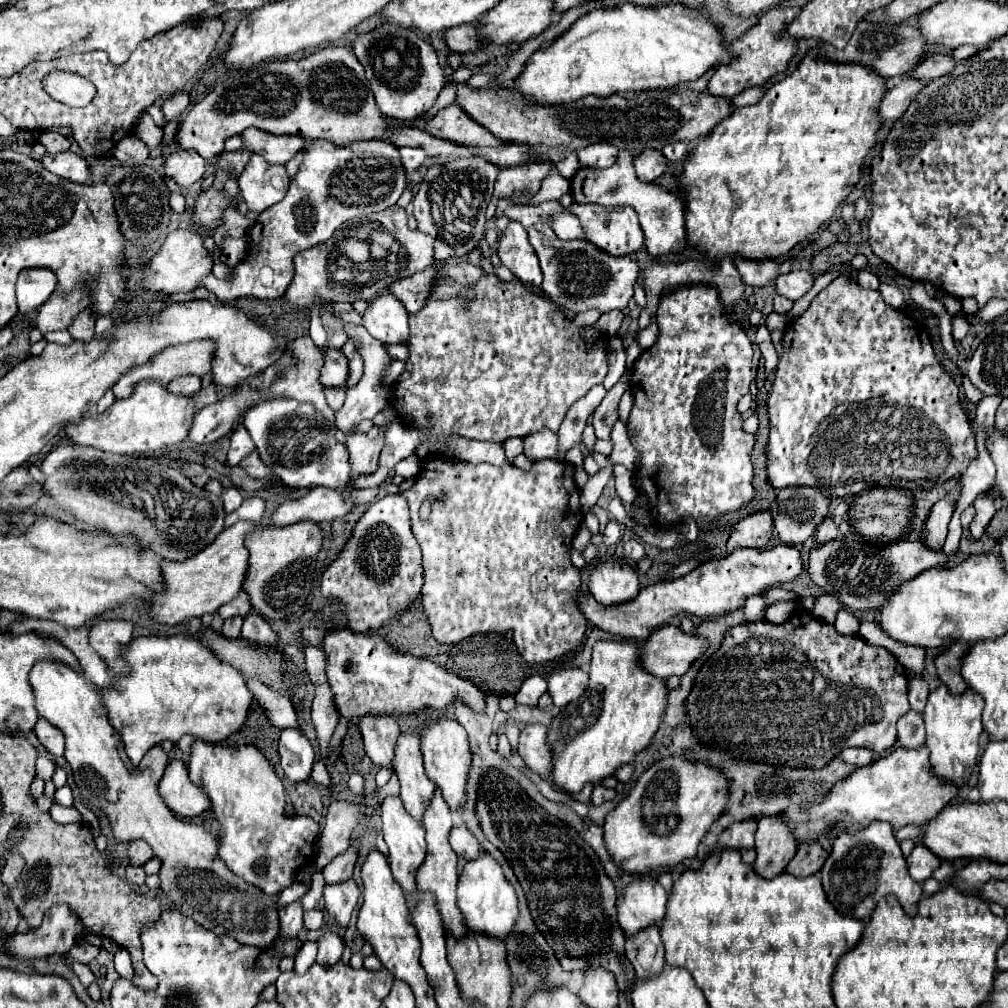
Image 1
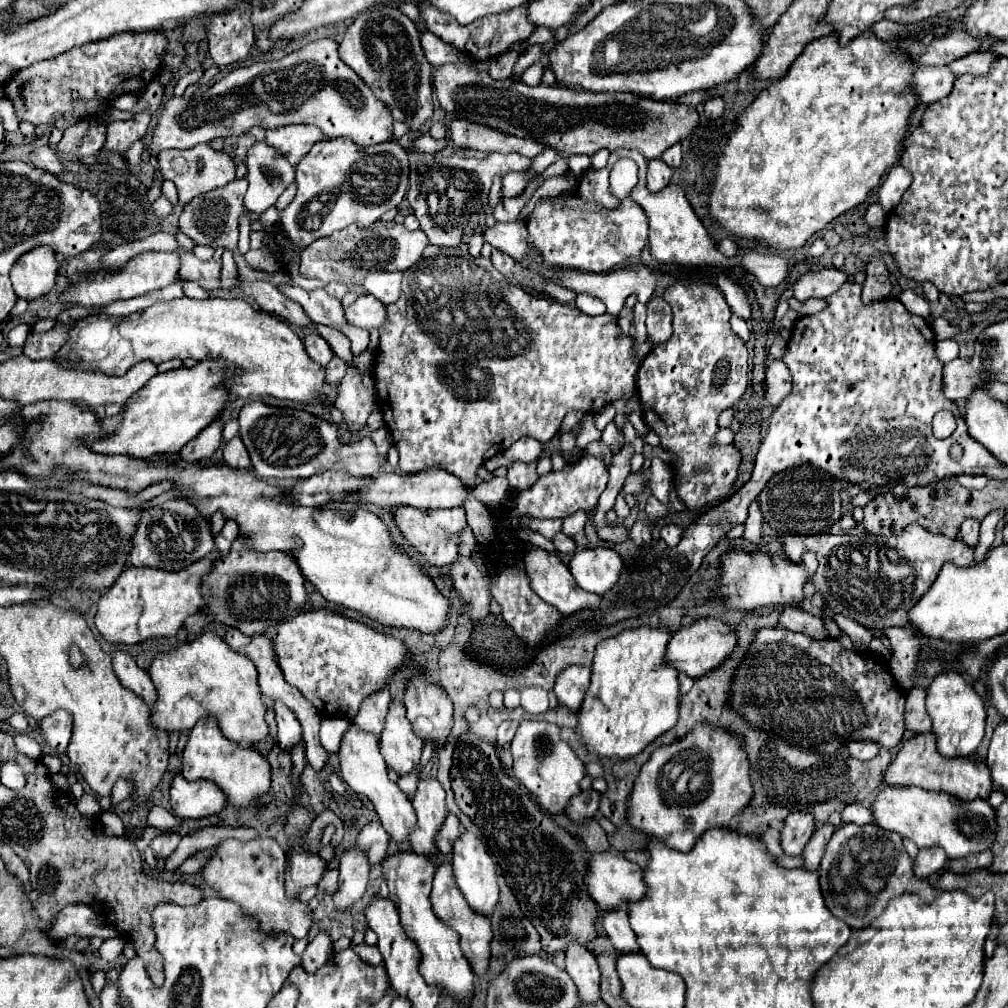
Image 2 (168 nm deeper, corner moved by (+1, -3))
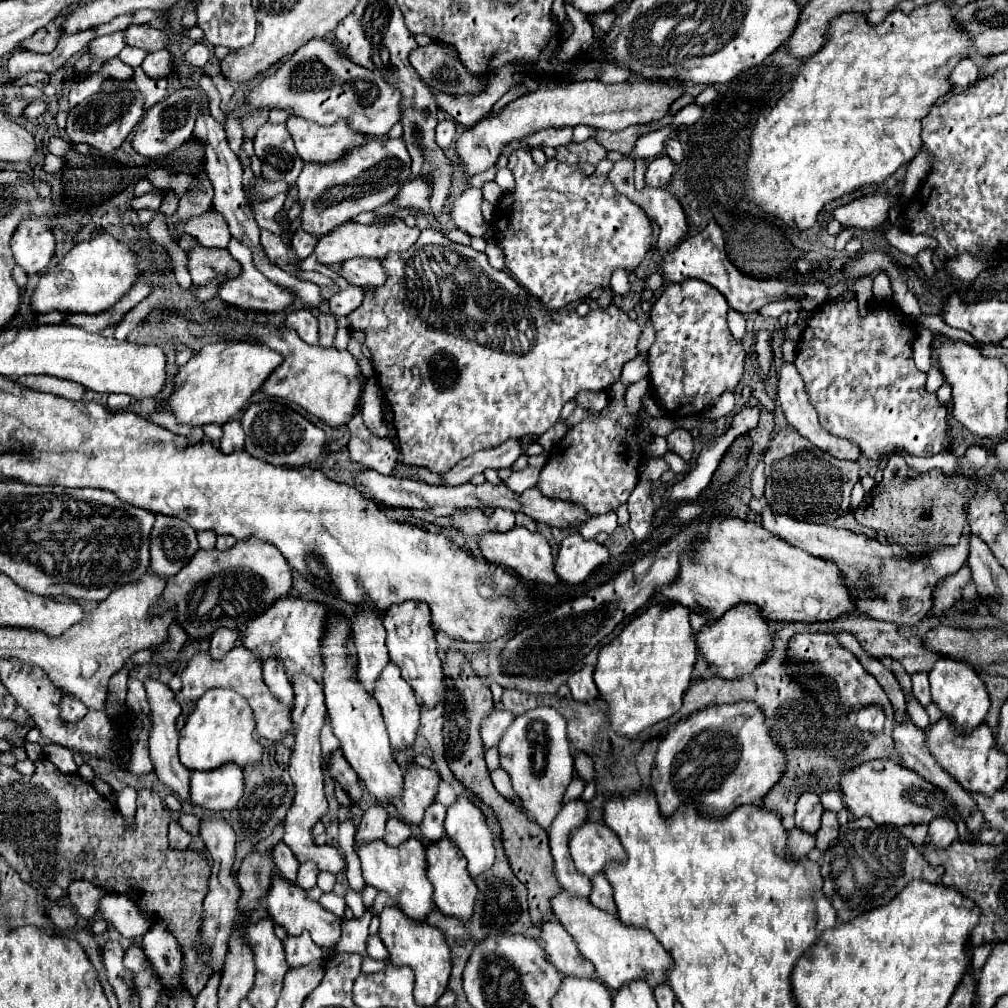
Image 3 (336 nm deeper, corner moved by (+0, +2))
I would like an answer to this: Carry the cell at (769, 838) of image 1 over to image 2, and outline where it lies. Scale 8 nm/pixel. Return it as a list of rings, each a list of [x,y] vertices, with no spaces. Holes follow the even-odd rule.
[[[806,813],[788,815],[788,819],[784,821],[784,825],[780,829],[780,847],[782,847],[784,855],[788,855],[788,857],[802,855],[814,829],[816,829],[816,823],[810,815],[806,815]]]

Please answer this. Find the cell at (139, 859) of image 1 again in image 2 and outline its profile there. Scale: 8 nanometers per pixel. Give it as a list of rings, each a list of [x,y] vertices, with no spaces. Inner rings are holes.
[[[164,833],[164,835],[156,837],[156,839],[150,843],[150,849],[152,849],[152,853],[154,853],[156,859],[164,859],[164,857],[168,857],[168,855],[178,847],[180,839],[182,839],[182,837],[180,837],[178,833]]]

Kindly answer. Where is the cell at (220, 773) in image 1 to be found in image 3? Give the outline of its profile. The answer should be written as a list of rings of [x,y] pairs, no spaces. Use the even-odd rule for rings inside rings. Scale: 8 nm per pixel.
[[[209,690],[197,702],[191,714],[185,718],[185,726],[179,732],[179,758],[187,770],[213,770],[225,762],[235,762],[241,768],[259,762],[263,748],[253,736],[255,722],[251,706],[233,690]]]

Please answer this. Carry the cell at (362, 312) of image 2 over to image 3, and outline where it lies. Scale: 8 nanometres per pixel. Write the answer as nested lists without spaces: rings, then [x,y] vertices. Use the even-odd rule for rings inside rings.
[[[347,286],[345,290],[339,290],[337,294],[333,294],[327,304],[331,308],[331,314],[335,316],[347,316],[349,312],[353,312],[363,300],[363,290],[357,286]]]

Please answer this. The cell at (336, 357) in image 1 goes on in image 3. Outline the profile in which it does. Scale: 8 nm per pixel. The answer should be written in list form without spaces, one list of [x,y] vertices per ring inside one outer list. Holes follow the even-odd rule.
[[[295,310],[287,316],[285,320],[287,328],[297,330],[297,334],[307,342],[307,344],[319,344],[319,334],[317,334],[317,318],[311,314],[311,310]]]

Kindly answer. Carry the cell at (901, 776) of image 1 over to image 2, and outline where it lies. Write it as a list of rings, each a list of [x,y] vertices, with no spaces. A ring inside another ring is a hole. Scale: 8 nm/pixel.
[[[932,733],[928,735],[916,735],[910,737],[902,743],[896,759],[888,765],[884,777],[882,777],[882,787],[924,787],[928,791],[942,791],[948,795],[954,795],[964,801],[974,801],[974,799],[988,799],[992,791],[992,781],[988,775],[988,767],[984,767],[984,761],[980,759],[940,759],[936,755],[936,739],[932,739]]]

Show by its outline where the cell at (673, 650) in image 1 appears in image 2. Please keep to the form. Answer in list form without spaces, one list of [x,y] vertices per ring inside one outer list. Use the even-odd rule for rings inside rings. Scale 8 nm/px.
[[[698,619],[690,627],[680,627],[666,645],[666,663],[672,665],[676,671],[686,673],[688,677],[696,679],[704,675],[704,671],[712,671],[720,665],[736,645],[736,633],[730,625],[716,621],[716,619]]]

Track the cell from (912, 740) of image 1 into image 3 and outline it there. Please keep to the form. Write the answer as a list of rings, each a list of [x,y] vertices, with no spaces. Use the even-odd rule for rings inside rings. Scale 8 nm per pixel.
[[[917,672],[911,676],[913,682],[913,696],[919,700],[921,706],[931,704],[931,692],[929,692],[929,682],[927,682],[927,674],[925,672]]]

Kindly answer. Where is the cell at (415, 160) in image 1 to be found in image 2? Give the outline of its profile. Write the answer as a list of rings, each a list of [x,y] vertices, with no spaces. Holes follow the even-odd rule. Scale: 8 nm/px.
[[[428,133],[426,135],[420,135],[414,143],[412,143],[412,149],[416,149],[418,153],[436,153],[440,149],[446,147],[446,141],[444,139],[432,139]]]

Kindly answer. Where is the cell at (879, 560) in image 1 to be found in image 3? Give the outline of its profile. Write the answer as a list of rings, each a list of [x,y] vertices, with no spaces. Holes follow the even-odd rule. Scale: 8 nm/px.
[[[765,506],[761,510],[761,520],[765,530],[773,532],[785,542],[799,546],[813,556],[835,562],[847,576],[849,588],[857,602],[857,610],[861,614],[867,614],[875,620],[893,622],[901,628],[915,626],[925,618],[925,614],[933,608],[933,590],[937,588],[937,584],[943,578],[955,574],[967,562],[969,554],[969,536],[963,536],[957,546],[943,546],[941,550],[933,550],[929,558],[907,558],[901,546],[887,546],[885,542],[871,540],[849,530],[837,530],[825,524],[799,522],[795,518],[779,514],[771,506]]]

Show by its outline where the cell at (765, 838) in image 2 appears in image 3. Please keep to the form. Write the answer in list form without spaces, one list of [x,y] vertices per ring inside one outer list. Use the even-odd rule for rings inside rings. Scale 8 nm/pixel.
[[[799,828],[789,830],[789,850],[785,850],[787,858],[803,858],[813,848],[815,848],[815,836],[801,832]]]

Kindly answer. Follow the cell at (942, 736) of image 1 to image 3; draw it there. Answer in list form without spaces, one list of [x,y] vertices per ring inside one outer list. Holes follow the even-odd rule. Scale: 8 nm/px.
[[[937,658],[937,662],[929,672],[929,684],[931,684],[933,702],[945,712],[945,716],[955,718],[955,732],[959,734],[971,732],[975,726],[979,726],[985,720],[989,710],[989,694],[983,680],[967,662]]]

